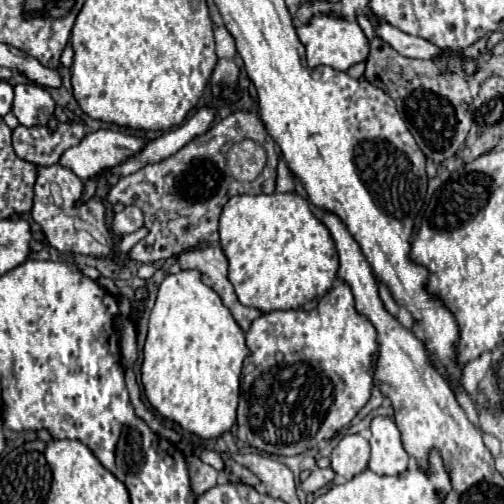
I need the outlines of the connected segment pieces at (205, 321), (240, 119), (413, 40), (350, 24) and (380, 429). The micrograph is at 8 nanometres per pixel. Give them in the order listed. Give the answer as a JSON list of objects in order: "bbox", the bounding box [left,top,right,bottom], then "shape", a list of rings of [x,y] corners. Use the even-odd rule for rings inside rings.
[{"bbox":[142,269,250,439],"shape":[[[196,269],[170,273],[158,287],[144,343],[142,385],[150,405],[200,439],[214,439],[236,423],[242,363],[250,355],[244,331]]]},{"bbox":[108,111,280,263],"shape":[[[234,111],[226,119],[214,123],[204,135],[184,145],[176,155],[162,159],[160,163],[148,163],[136,173],[122,177],[108,193],[108,201],[140,207],[144,211],[144,225],[150,229],[150,233],[130,249],[130,257],[140,263],[156,263],[160,259],[176,257],[182,251],[194,249],[202,243],[218,243],[218,219],[222,207],[230,197],[240,193],[274,193],[278,157],[280,155],[262,119],[252,111]],[[240,139],[252,139],[268,153],[268,163],[262,175],[248,187],[244,187],[240,181],[234,181],[226,173],[224,165],[226,151]]]},{"bbox":[374,23,440,59],"shape":[[[374,23],[374,33],[382,41],[386,41],[390,47],[394,47],[404,57],[418,57],[418,59],[432,59],[440,49],[422,37],[412,37],[402,33],[400,29],[388,25],[388,23]]]},{"bbox":[298,15,368,71],"shape":[[[314,15],[308,23],[298,25],[298,37],[306,45],[306,59],[310,67],[330,65],[334,69],[346,71],[350,65],[360,63],[368,57],[368,41],[356,21],[348,21],[334,15]]]},{"bbox":[370,417,408,475],"shape":[[[374,417],[370,425],[370,463],[378,475],[398,475],[408,469],[408,453],[402,445],[402,435],[390,417]]]}]

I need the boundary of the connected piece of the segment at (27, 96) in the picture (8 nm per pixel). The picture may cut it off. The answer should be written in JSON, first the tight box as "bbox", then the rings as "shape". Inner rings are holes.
{"bbox":[12,83,56,127],"shape":[[[34,83],[16,85],[14,87],[14,107],[12,113],[24,127],[46,127],[48,121],[54,117],[56,101],[50,93]]]}

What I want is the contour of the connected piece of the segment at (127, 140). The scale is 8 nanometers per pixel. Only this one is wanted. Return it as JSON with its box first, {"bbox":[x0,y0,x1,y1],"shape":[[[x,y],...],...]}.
{"bbox":[60,129,150,179],"shape":[[[98,129],[80,141],[80,145],[68,149],[60,159],[60,165],[70,167],[78,177],[88,179],[104,169],[112,169],[136,153],[140,153],[150,139],[124,135],[114,129]]]}

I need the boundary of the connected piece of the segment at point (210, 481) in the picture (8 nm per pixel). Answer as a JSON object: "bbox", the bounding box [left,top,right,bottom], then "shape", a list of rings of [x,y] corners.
{"bbox":[188,455,218,495],"shape":[[[196,455],[188,457],[188,469],[190,469],[190,477],[192,477],[192,491],[202,495],[204,491],[212,489],[216,485],[218,479],[218,471],[212,469],[210,465],[202,463]]]}

